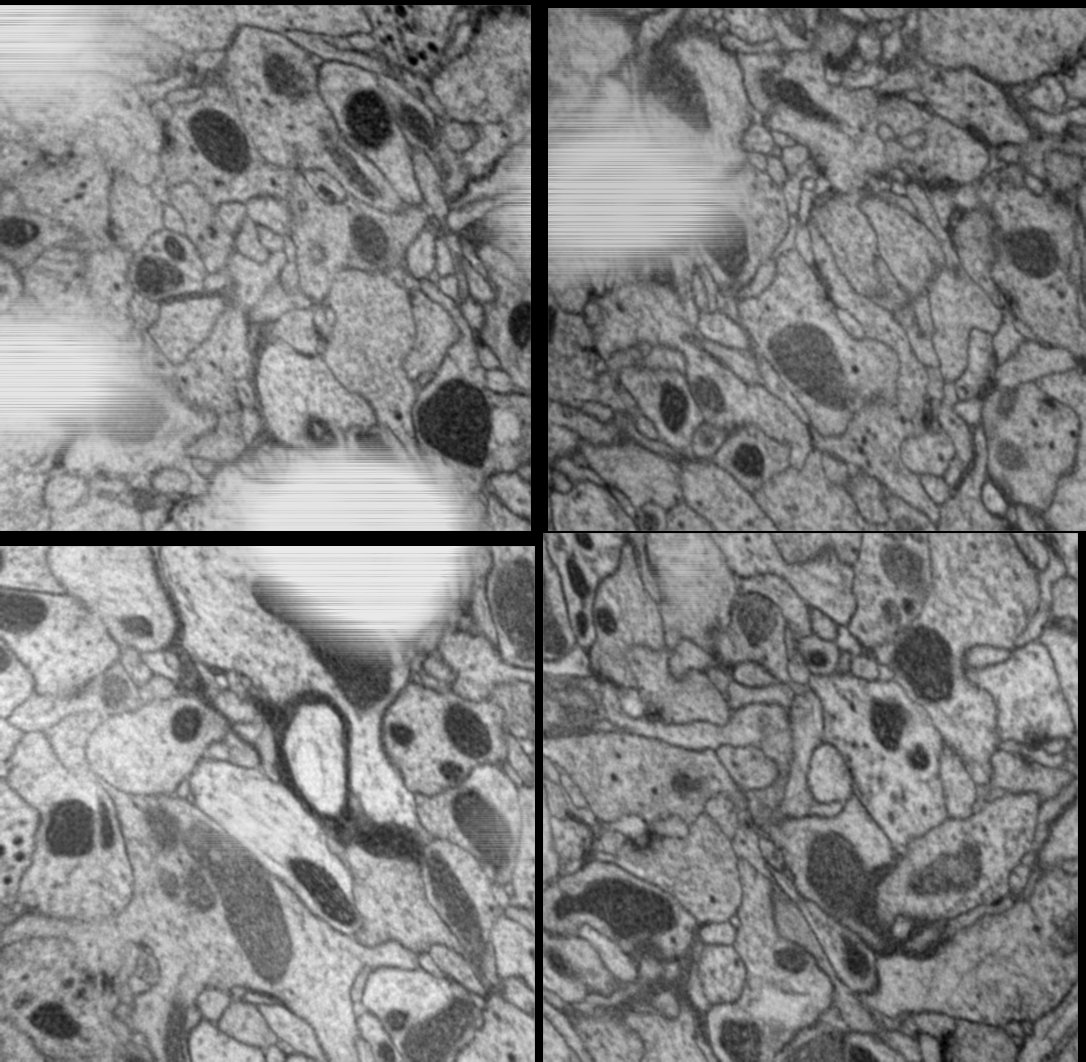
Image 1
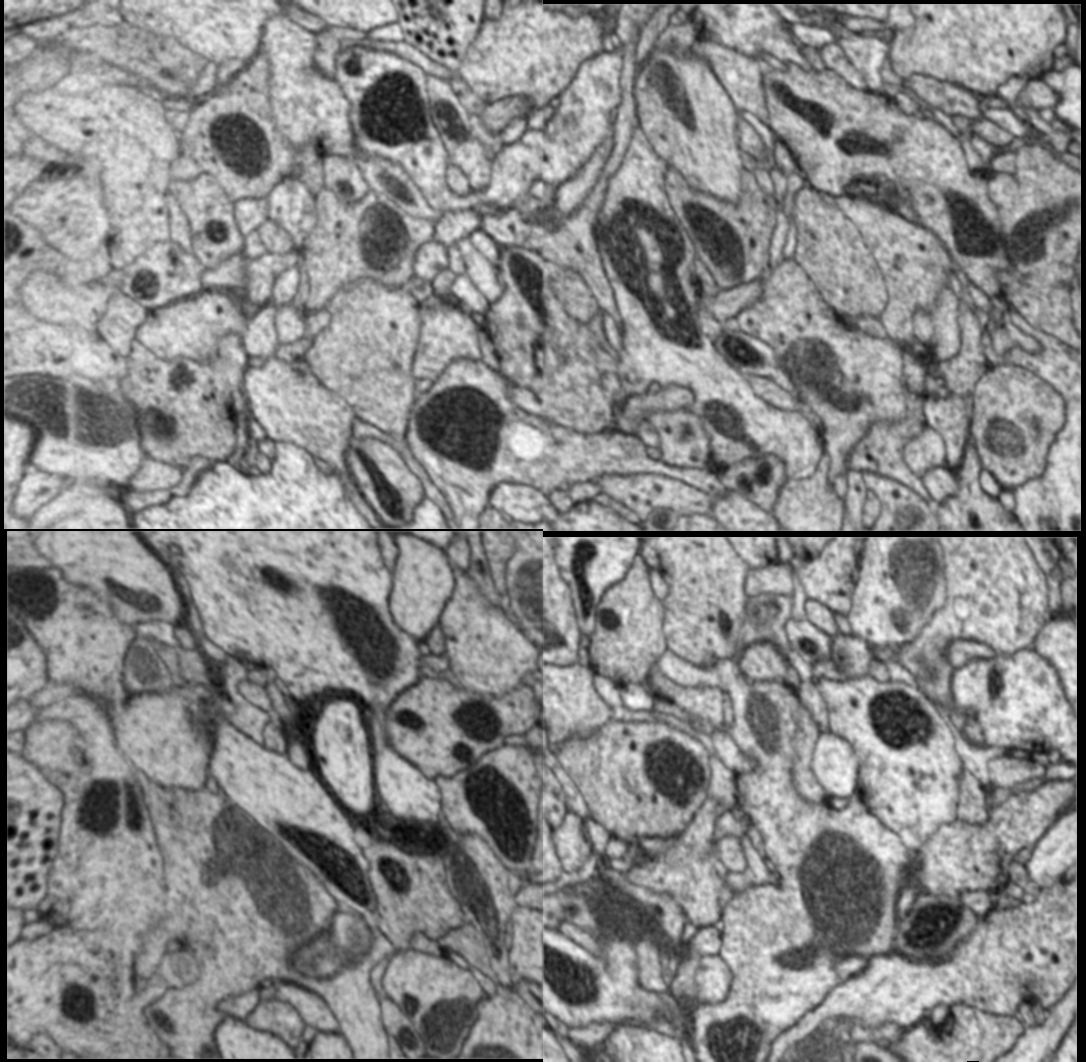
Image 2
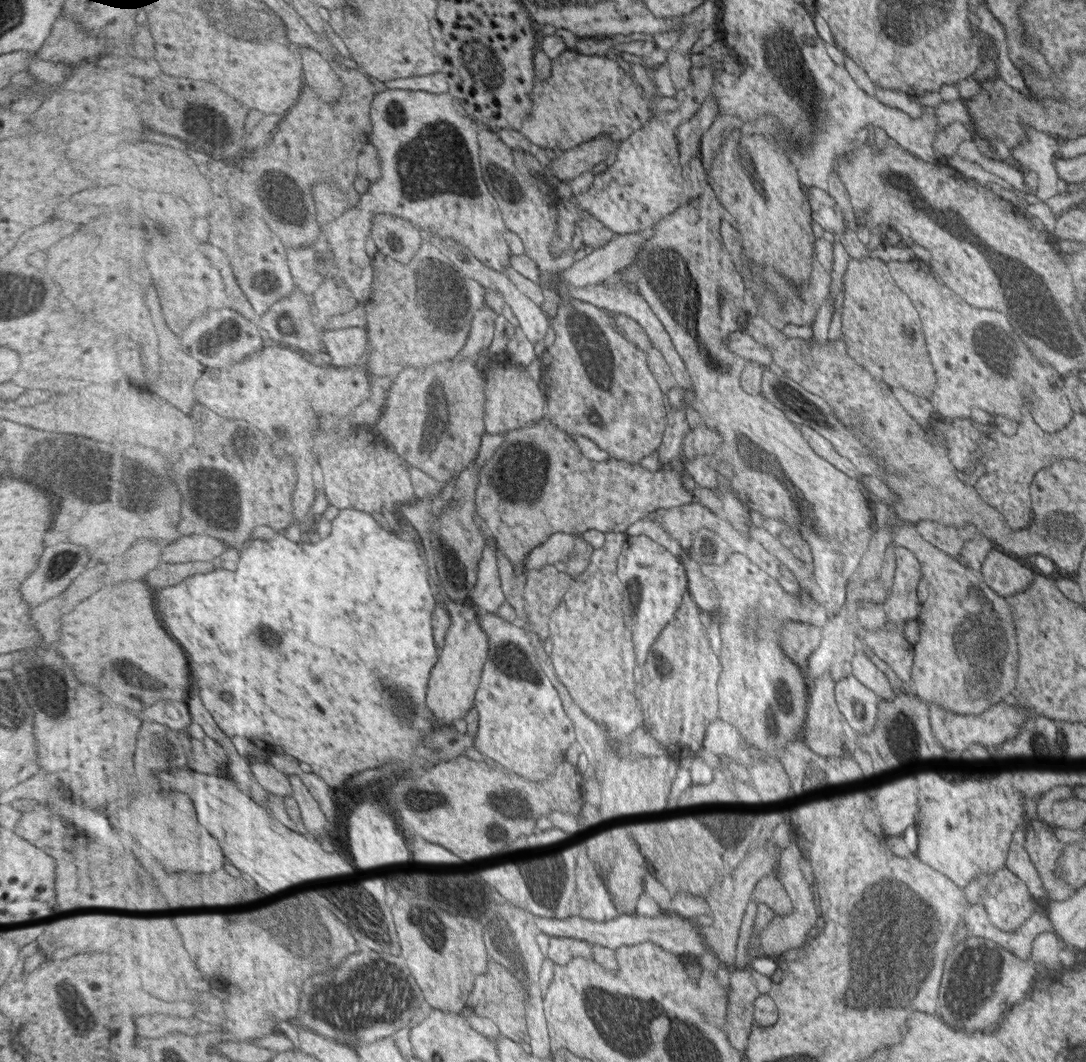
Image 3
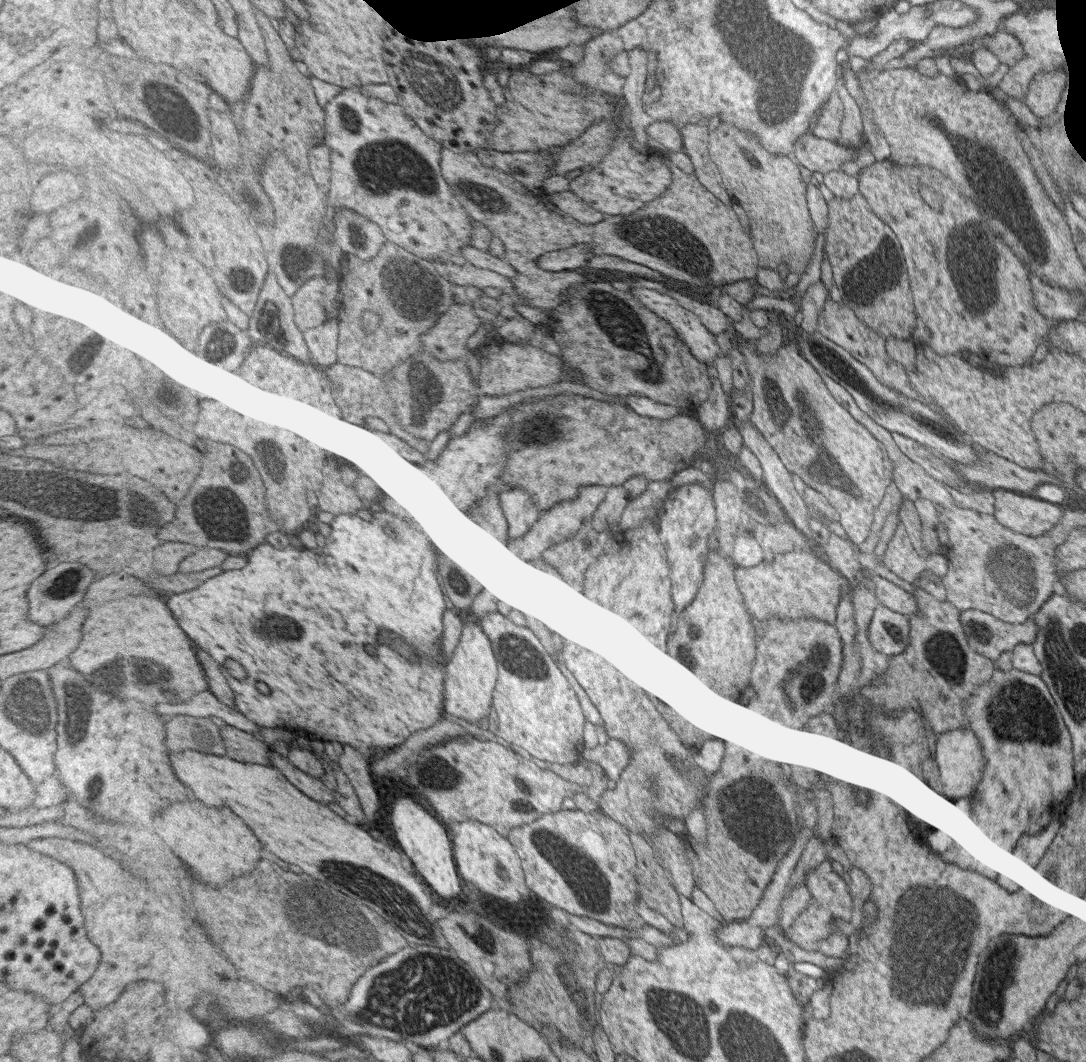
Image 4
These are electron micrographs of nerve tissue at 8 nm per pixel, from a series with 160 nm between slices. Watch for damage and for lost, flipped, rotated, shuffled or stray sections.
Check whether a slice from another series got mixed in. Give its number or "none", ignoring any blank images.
none

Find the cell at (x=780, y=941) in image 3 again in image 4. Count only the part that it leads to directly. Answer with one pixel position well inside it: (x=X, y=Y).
(x=815, y=930)

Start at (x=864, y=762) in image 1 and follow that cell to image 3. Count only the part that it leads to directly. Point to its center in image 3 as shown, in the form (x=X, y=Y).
(x=968, y=808)

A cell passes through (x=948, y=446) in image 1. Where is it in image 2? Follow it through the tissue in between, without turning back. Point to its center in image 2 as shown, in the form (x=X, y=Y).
(x=925, y=450)

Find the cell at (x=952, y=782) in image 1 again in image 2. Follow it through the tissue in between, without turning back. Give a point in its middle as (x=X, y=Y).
(x=972, y=810)

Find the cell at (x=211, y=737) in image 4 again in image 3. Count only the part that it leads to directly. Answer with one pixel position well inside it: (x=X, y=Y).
(x=160, y=750)

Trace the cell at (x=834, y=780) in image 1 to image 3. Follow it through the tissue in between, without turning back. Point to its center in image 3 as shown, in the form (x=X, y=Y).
(x=898, y=798)

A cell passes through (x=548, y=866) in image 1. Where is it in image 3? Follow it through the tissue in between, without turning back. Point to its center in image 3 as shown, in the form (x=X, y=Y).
(x=596, y=901)

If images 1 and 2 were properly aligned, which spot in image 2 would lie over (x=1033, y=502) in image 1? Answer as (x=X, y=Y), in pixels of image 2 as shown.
(x=1019, y=482)

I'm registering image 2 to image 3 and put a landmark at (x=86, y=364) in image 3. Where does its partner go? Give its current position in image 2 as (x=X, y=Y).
(x=40, y=308)

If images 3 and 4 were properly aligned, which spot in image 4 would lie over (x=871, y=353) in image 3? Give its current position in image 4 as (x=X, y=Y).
(x=856, y=282)

